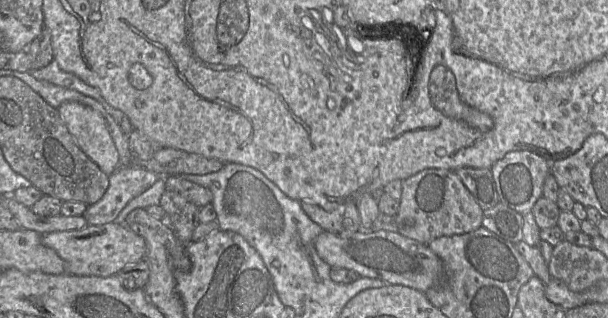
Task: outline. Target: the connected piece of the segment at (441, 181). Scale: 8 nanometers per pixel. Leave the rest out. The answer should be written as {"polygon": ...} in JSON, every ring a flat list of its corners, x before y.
{"polygon":[[428,168,402,181,402,195,395,220,401,235,428,245,442,236,477,230,482,226,483,210,455,171]]}

